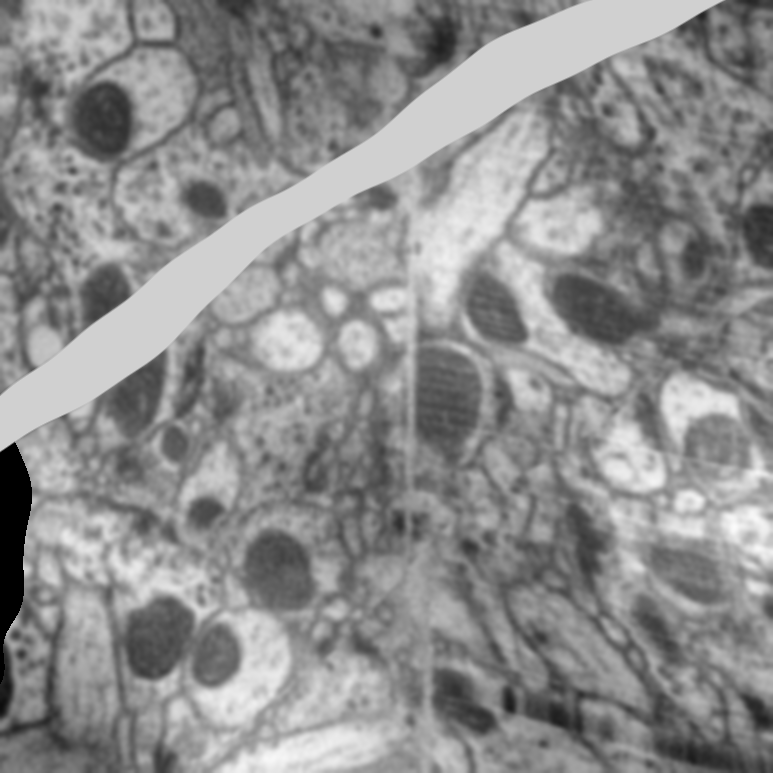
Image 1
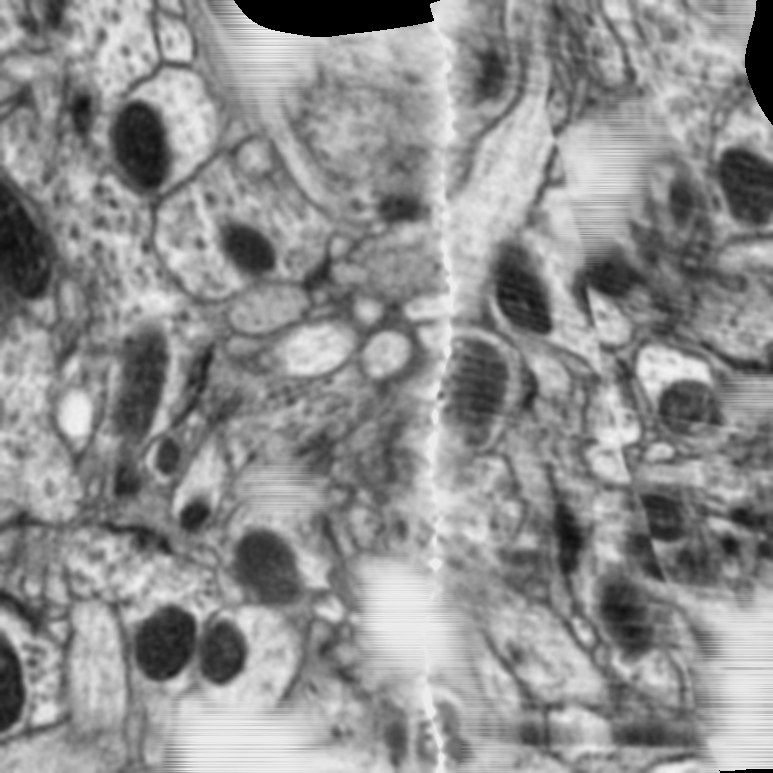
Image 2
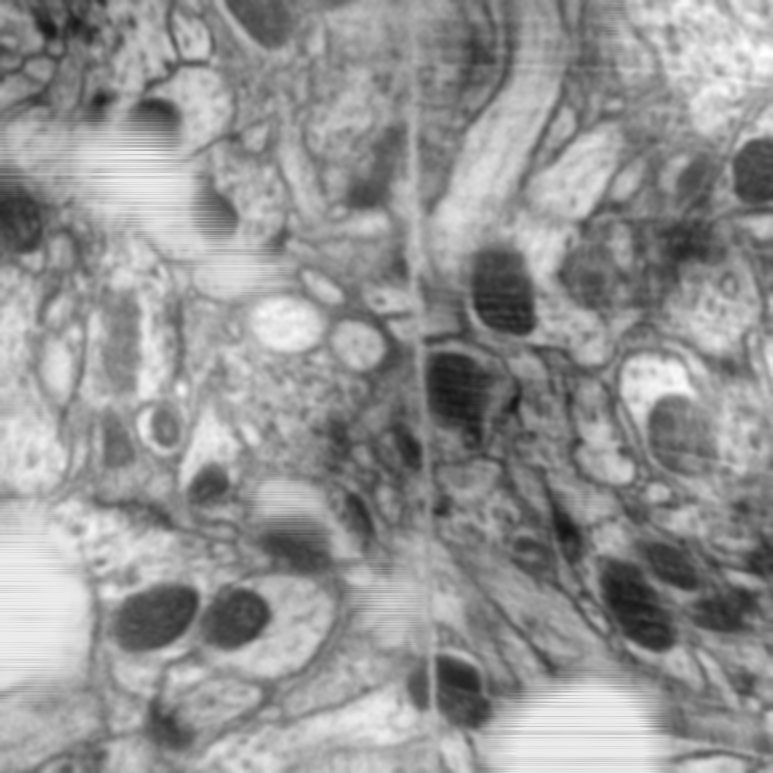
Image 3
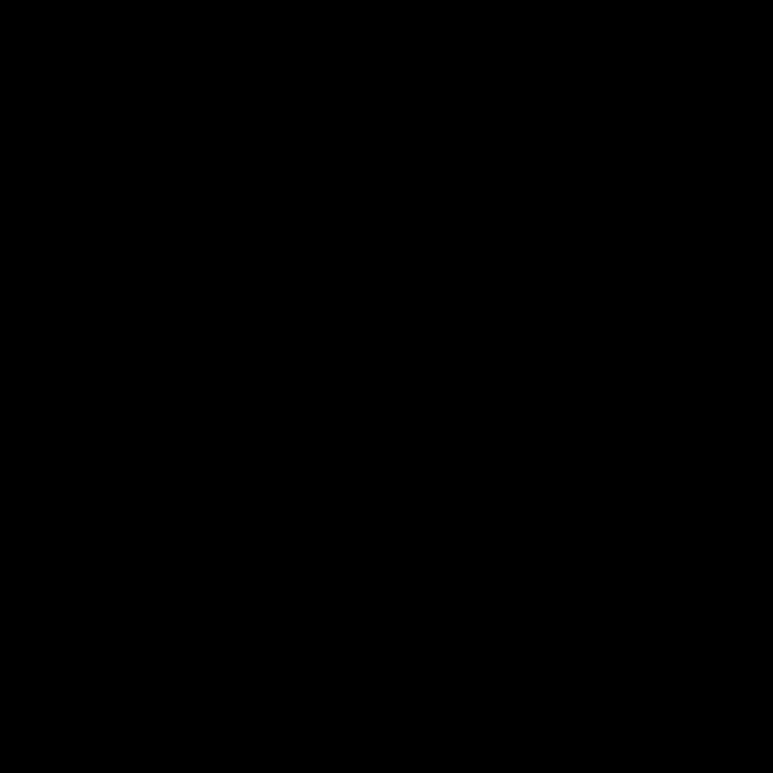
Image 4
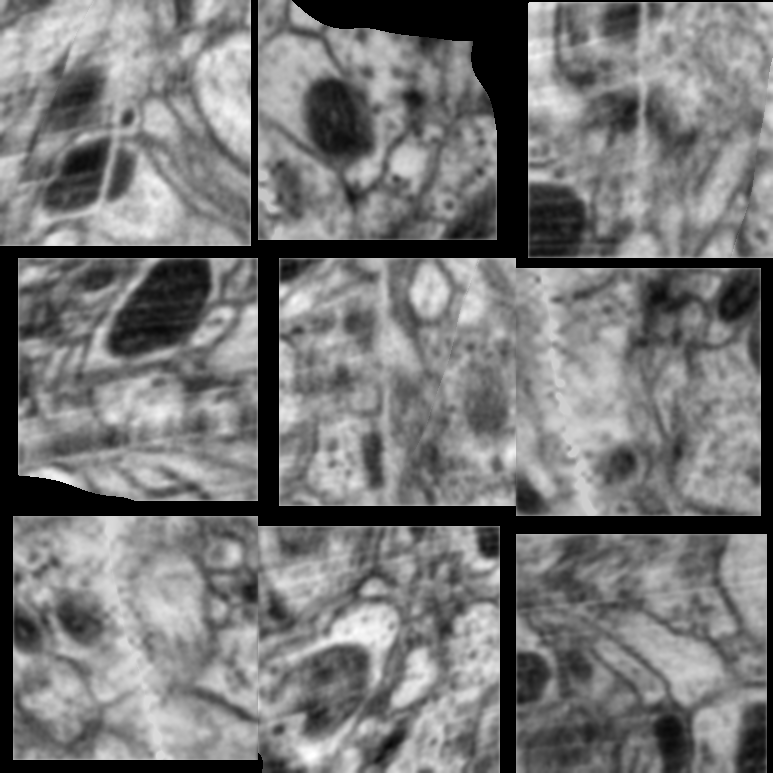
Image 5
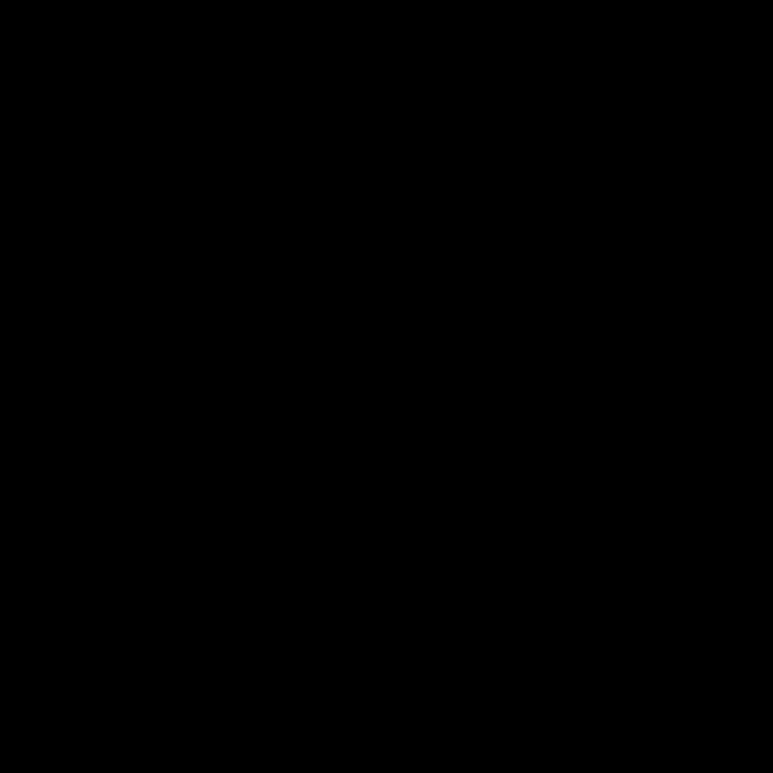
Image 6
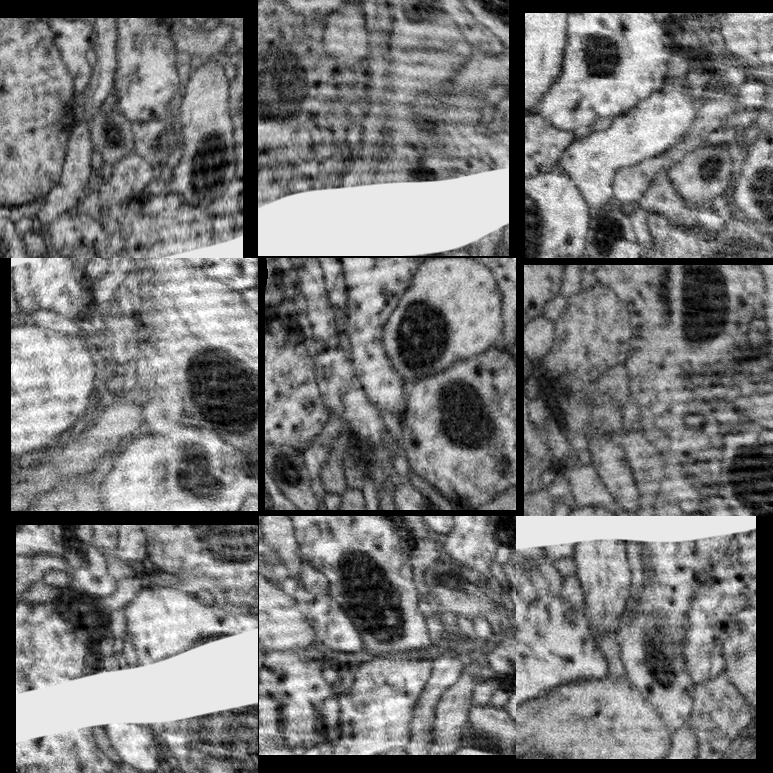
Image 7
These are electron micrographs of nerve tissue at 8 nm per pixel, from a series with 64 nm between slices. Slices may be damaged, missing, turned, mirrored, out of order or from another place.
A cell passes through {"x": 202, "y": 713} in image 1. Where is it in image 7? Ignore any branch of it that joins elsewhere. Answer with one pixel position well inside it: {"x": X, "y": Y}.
{"x": 37, "y": 384}

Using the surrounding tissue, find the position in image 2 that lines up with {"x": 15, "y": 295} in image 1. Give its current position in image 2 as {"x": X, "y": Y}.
{"x": 50, "y": 354}

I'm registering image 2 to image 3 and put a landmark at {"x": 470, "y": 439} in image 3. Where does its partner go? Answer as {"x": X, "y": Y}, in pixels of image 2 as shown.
{"x": 477, "y": 433}

